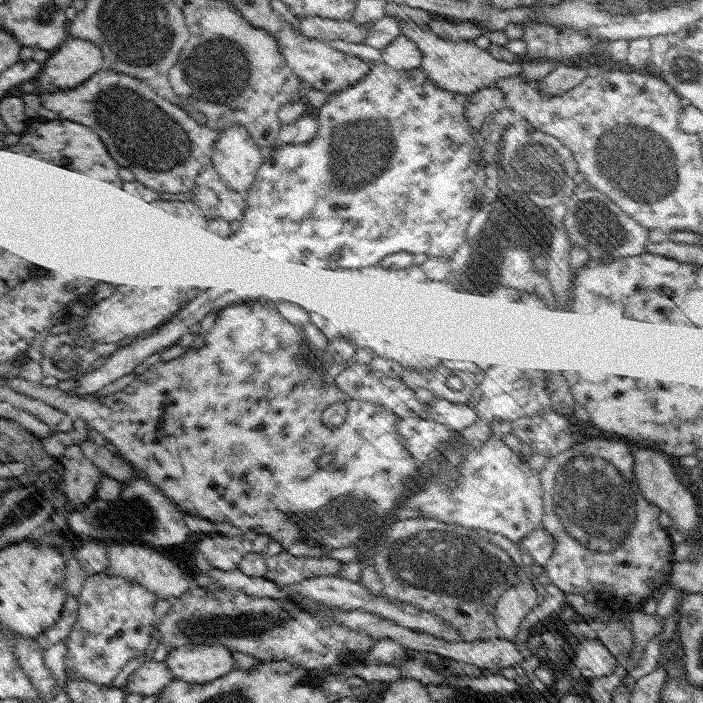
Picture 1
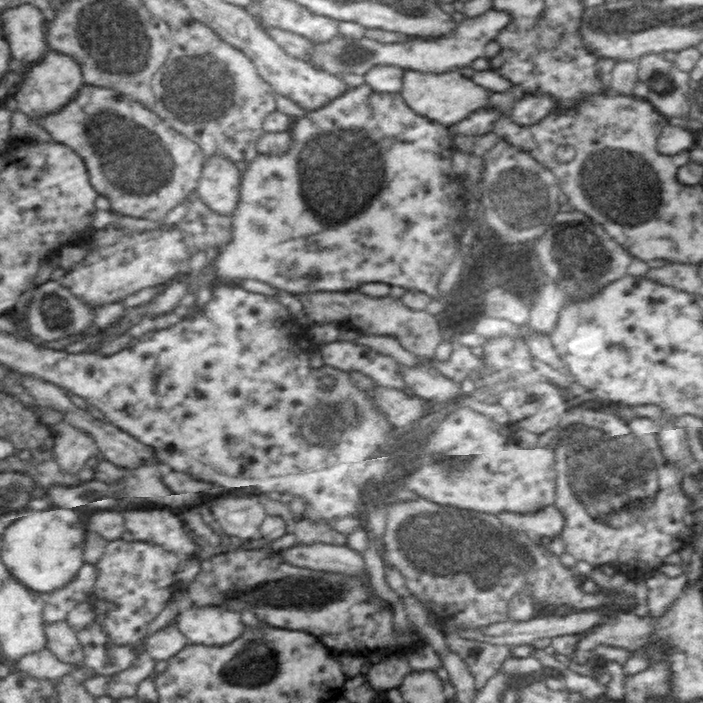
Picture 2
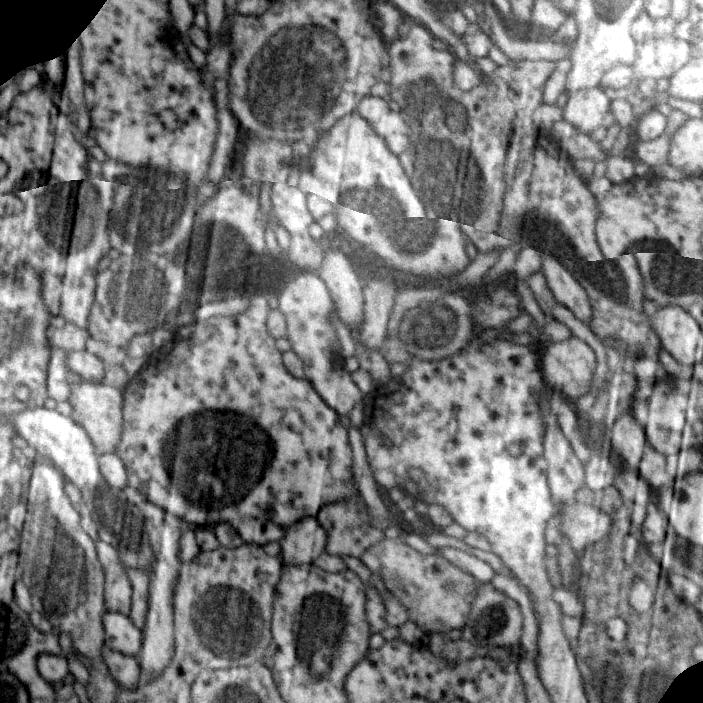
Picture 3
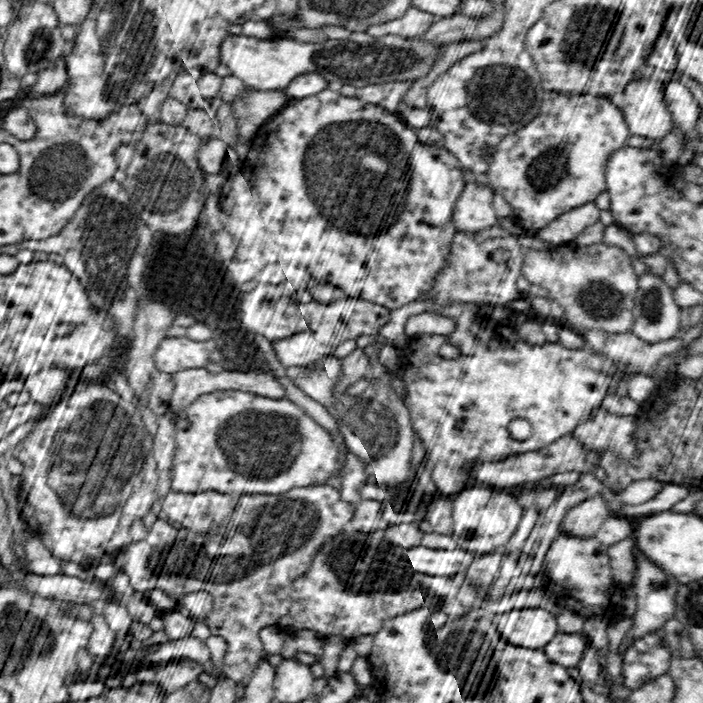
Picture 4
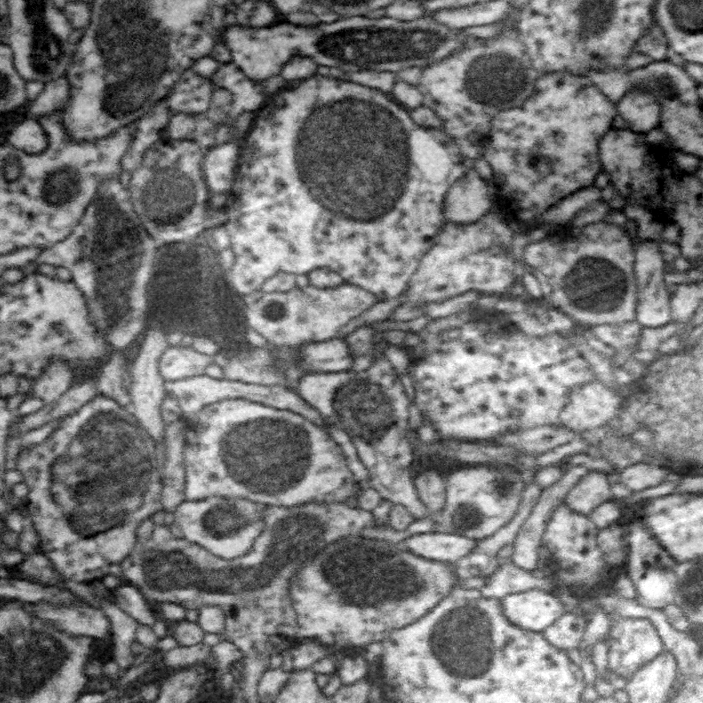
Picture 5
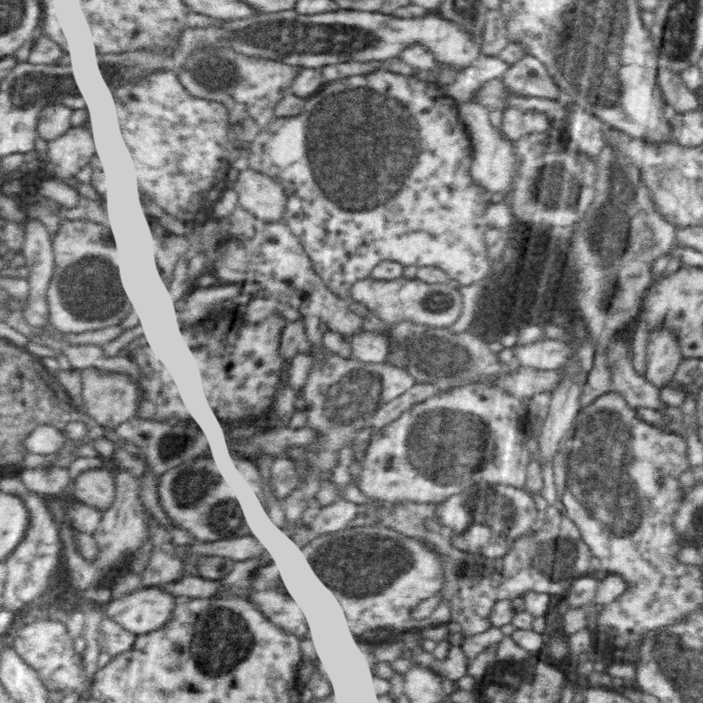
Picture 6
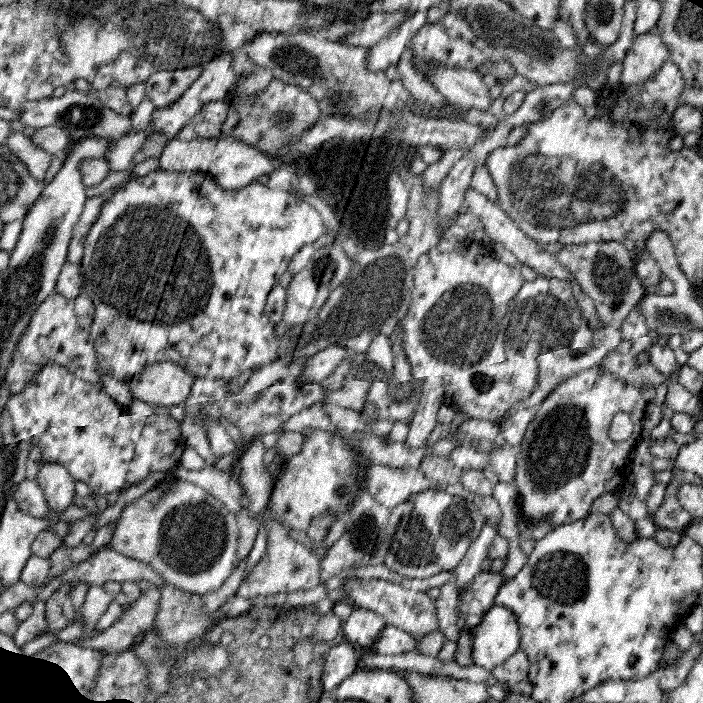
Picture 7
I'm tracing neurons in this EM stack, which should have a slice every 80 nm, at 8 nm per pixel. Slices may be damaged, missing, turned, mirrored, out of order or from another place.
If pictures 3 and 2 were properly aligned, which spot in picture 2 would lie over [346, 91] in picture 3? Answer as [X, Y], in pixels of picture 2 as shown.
[572, 505]

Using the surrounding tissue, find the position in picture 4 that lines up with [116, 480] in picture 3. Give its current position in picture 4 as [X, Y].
[318, 85]

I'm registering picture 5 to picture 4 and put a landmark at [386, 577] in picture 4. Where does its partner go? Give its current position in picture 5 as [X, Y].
[391, 590]

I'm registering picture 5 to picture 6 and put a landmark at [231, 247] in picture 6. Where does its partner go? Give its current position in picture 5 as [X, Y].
[494, 256]

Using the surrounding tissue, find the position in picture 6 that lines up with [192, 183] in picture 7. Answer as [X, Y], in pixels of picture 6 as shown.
[452, 140]

